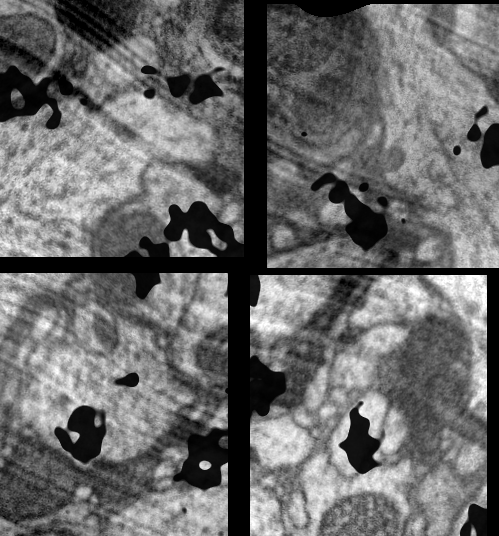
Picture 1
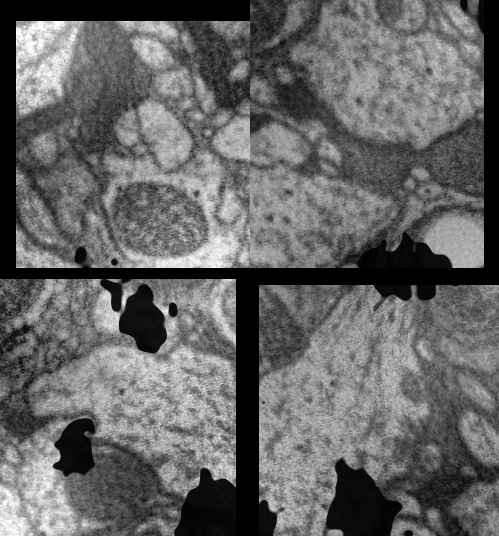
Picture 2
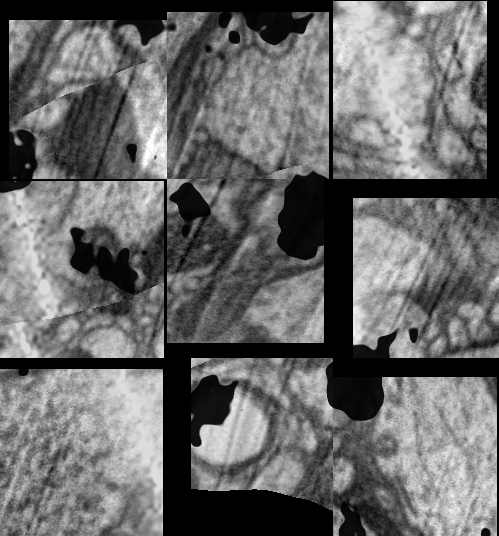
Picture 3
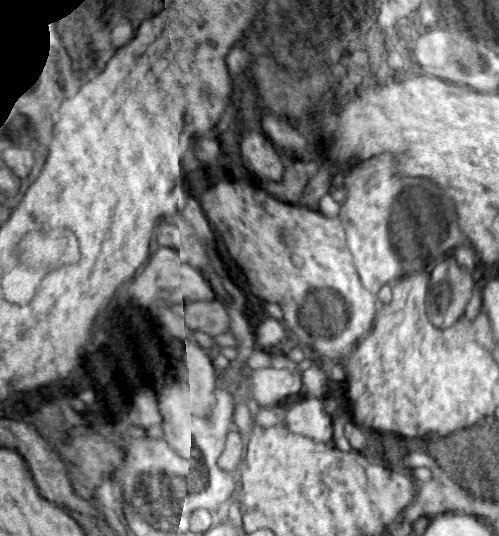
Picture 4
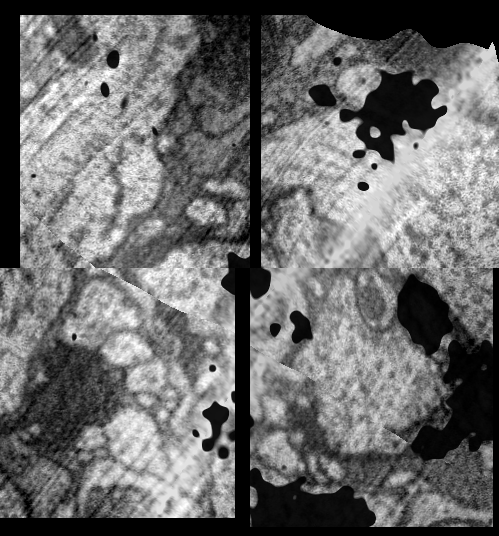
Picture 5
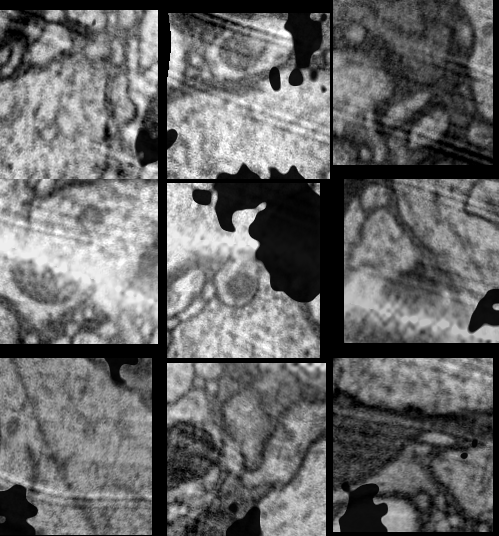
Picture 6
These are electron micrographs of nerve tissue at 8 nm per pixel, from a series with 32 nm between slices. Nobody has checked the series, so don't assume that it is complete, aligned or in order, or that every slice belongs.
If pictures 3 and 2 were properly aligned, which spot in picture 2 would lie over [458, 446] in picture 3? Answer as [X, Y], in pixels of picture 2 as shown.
[339, 388]

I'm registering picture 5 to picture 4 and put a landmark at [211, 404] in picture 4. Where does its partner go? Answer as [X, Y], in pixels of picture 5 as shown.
[162, 459]

